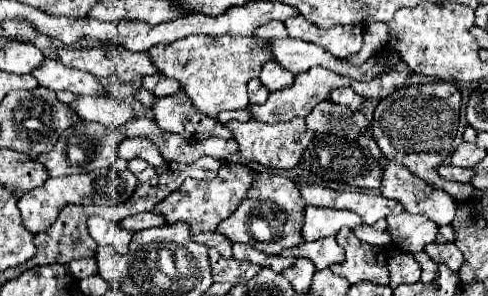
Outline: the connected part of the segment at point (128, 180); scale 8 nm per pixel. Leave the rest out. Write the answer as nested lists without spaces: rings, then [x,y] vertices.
[[[101,169],[101,171],[91,171],[91,173],[83,173],[83,175],[67,175],[67,177],[49,177],[45,185],[31,189],[27,193],[23,193],[19,197],[19,211],[21,211],[21,223],[27,231],[31,233],[43,233],[51,227],[51,223],[55,223],[55,219],[59,217],[59,209],[63,209],[69,203],[75,205],[117,205],[123,203],[131,197],[131,193],[137,187],[137,179],[135,175],[125,169],[125,171],[117,171],[117,169]]]

